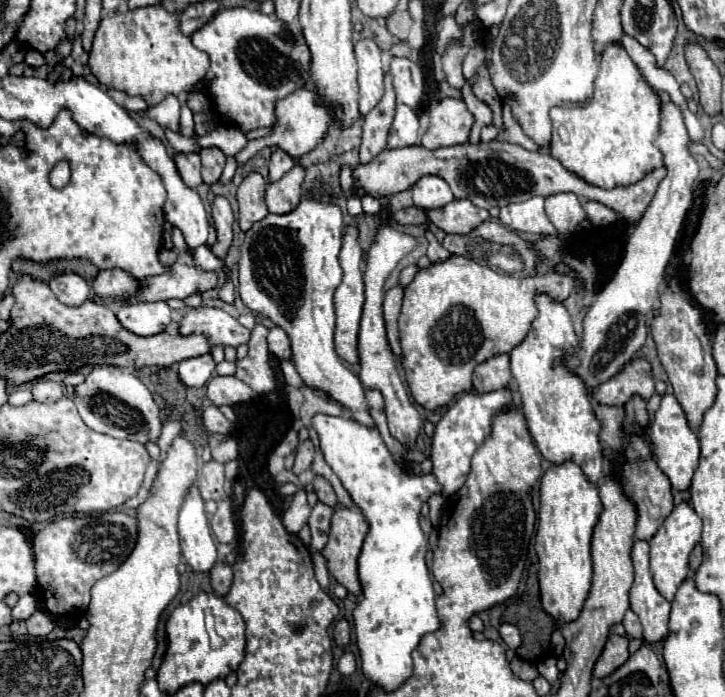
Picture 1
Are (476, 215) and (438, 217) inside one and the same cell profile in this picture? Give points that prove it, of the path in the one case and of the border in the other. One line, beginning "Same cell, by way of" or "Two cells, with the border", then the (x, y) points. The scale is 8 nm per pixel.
Same cell, by way of (457, 225)

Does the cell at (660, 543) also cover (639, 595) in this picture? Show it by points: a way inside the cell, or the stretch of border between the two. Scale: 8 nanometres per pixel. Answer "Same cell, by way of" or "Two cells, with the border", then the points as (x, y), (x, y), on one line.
Two cells, with the border (648, 542), (650, 548), (649, 566), (654, 585), (658, 588), (660, 595), (671, 602)

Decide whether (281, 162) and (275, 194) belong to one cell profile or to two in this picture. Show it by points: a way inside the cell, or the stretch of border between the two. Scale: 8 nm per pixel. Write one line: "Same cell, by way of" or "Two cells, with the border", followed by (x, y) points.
Two cells, with the border (269, 184), (279, 181), (288, 171), (290, 171), (292, 167), (295, 167), (296, 163)

